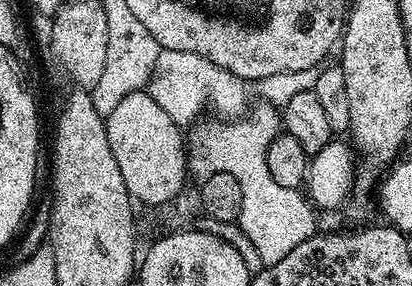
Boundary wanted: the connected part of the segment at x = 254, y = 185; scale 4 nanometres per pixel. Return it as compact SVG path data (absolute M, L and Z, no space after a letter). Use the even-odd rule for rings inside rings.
M261 104L246 121L197 122L191 128L192 136L189 134L186 139L186 167L200 181L214 173L226 173L238 180L244 194L244 210L240 213L238 227L252 242L257 257L261 259L259 262L267 265L282 261L290 249L295 249L297 245L302 245L302 241L317 234L318 227L313 204L297 188L278 185L266 166L266 149L270 147L270 141L281 134L282 119L273 105Z

